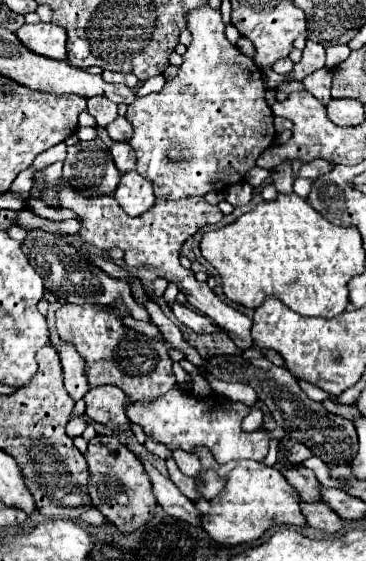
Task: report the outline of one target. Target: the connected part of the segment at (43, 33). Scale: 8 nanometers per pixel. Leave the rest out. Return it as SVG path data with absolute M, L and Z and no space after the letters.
M36 23L36 25L22 25L16 31L16 37L38 55L48 59L66 61L66 31L54 23Z

